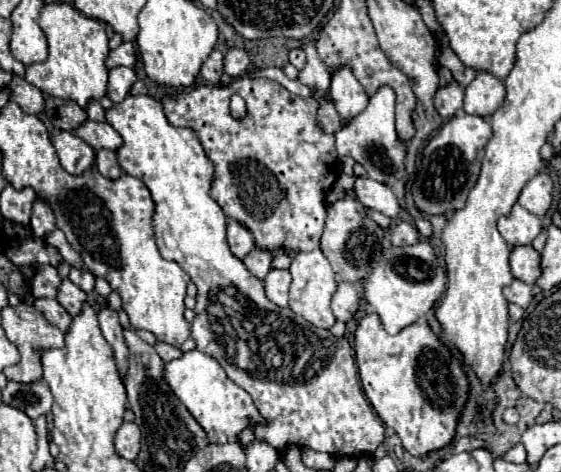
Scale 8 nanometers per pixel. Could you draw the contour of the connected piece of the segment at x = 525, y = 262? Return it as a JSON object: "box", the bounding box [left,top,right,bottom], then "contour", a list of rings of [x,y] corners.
{"box":[510,246,542,284],"contour":[[[516,246],[510,252],[510,270],[512,276],[526,282],[534,284],[536,278],[542,274],[540,270],[540,254],[532,246]]]}

